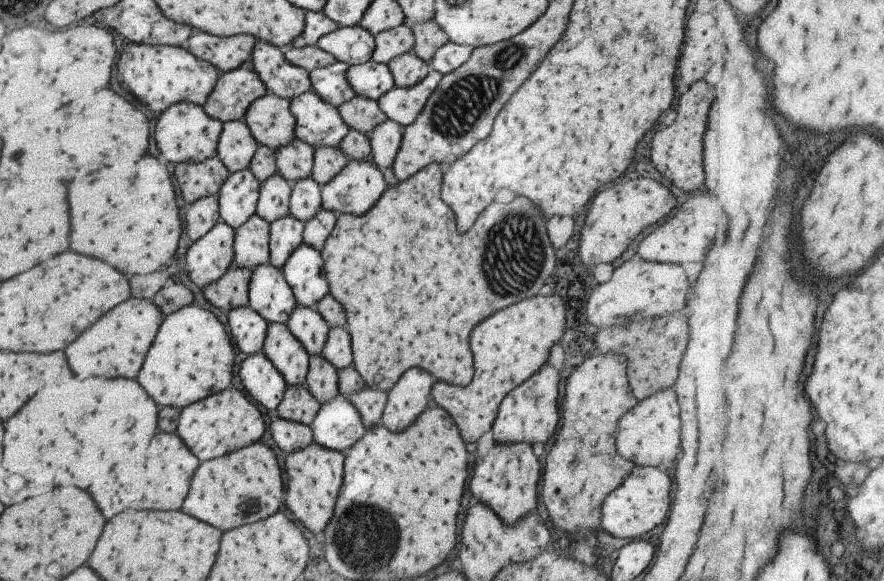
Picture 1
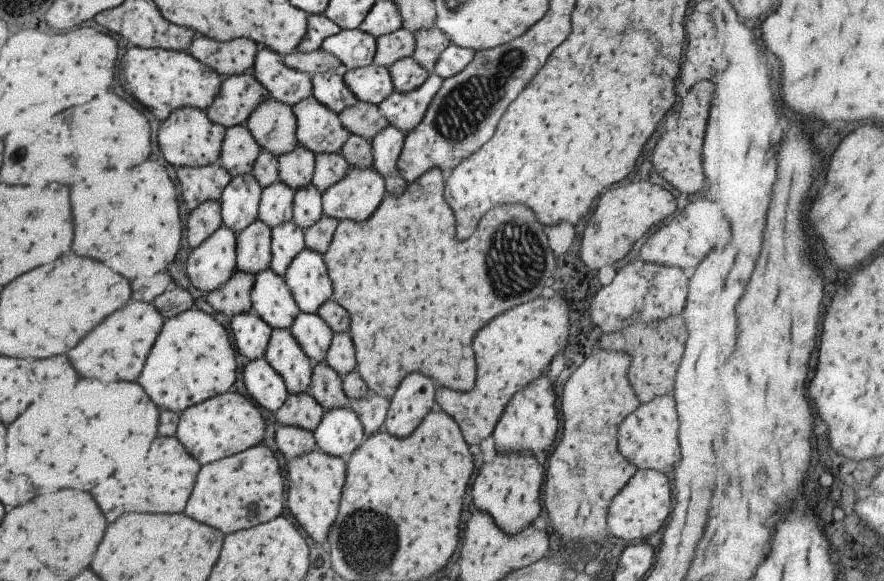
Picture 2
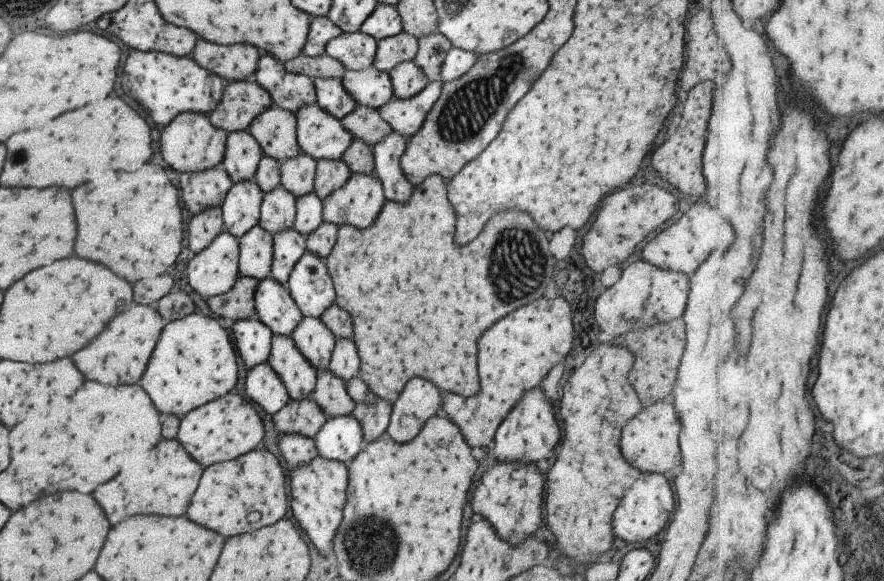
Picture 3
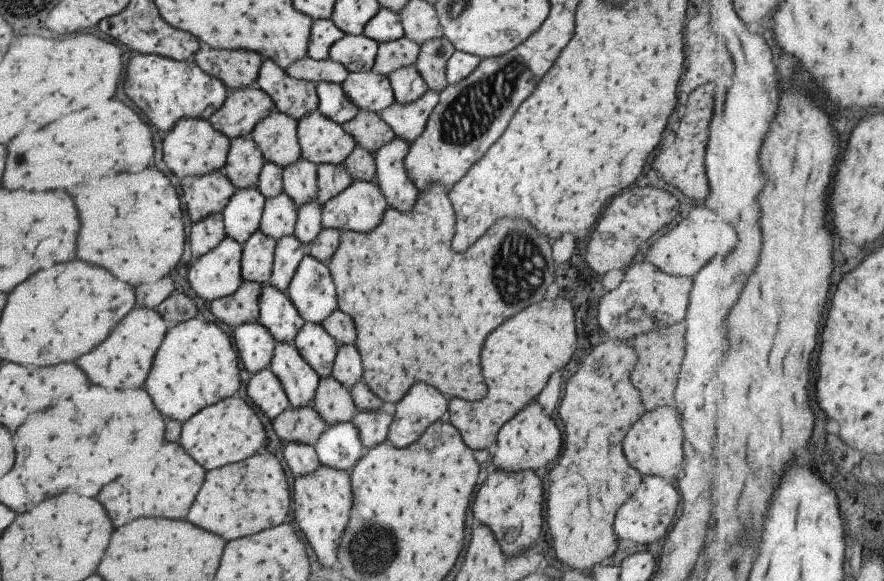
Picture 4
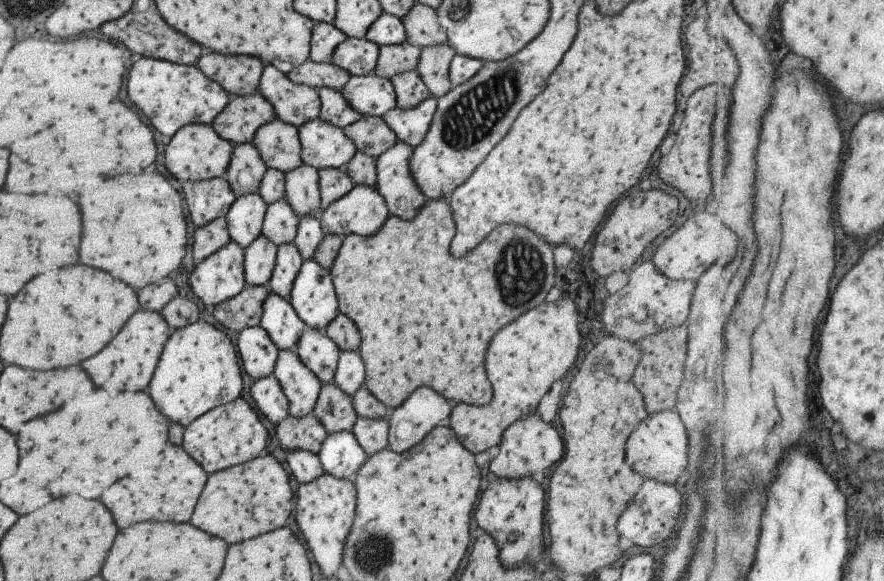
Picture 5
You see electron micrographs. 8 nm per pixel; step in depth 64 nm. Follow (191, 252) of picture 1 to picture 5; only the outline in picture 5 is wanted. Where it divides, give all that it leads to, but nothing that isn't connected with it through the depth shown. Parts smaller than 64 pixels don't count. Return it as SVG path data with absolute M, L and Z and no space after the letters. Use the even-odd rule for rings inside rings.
M231 240L205 260L200 260L189 276L193 294L208 308L235 298L245 285L243 249Z

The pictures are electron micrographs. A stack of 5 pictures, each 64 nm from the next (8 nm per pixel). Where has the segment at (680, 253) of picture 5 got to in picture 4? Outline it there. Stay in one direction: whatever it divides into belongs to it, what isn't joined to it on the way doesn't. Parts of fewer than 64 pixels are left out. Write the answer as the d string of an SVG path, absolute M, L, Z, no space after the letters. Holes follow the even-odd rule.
M699 206L697 210L695 208L689 210L689 214L681 222L665 234L661 234L649 246L645 260L669 276L684 276L692 279L709 260L731 254L735 246L737 246L737 232L725 220L725 214L723 220L717 220L717 216L711 210Z

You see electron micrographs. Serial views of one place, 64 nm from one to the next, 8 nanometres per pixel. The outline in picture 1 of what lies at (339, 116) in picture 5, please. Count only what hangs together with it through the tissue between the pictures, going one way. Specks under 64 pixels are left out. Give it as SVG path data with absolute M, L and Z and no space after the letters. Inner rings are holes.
M335 61L331 66L314 68L308 72L310 90L323 102L337 108L342 102L347 102L356 95L345 80L347 69L348 66L339 61Z

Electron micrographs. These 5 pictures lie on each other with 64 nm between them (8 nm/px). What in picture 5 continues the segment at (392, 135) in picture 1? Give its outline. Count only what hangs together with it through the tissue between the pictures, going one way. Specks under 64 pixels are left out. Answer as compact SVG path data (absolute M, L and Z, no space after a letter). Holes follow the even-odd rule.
M396 141L389 150L375 159L376 185L374 186L385 202L388 214L401 220L417 216L421 206L428 201L415 184L409 172L409 157L412 148Z

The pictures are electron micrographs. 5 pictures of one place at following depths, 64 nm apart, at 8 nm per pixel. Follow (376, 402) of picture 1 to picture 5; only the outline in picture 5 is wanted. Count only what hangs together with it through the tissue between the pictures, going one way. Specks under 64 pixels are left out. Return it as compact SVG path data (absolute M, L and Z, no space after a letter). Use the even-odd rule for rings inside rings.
M356 417L350 433L368 457L377 454L383 448L388 448L388 421L386 420L365 420Z

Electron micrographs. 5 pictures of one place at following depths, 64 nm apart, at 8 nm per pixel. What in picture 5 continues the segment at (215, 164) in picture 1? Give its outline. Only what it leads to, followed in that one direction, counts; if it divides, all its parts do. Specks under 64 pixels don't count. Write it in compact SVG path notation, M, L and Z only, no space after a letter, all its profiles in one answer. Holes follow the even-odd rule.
M222 177L199 182L187 180L182 183L182 190L189 218L197 228L215 218L224 218L236 197Z

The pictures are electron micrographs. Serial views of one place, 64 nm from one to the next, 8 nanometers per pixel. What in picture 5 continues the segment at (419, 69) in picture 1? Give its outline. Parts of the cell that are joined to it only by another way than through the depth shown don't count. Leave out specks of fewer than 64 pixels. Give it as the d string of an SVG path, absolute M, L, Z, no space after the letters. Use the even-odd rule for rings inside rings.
M416 71L401 72L390 78L396 96L396 107L407 110L415 108L430 96L427 87Z

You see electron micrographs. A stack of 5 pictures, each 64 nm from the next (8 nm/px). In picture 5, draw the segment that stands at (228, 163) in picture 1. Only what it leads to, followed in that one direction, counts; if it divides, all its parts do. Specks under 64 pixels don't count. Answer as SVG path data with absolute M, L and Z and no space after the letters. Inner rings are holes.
M252 143L232 145L231 158L222 178L227 181L233 196L247 196L259 190L259 182L265 174L257 149Z

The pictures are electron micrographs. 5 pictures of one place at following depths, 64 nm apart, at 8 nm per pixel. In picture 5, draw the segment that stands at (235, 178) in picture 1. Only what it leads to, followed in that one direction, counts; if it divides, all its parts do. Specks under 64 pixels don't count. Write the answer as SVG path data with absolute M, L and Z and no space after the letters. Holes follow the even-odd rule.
M258 192L236 196L224 216L230 240L242 249L247 248L257 236L261 235L265 211L266 204Z

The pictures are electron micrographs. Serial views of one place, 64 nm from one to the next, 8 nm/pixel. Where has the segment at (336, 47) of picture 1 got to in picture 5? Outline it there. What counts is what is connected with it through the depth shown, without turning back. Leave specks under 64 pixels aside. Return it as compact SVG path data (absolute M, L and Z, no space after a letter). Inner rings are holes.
M346 37L333 52L330 63L346 70L350 76L373 73L379 47L364 38Z

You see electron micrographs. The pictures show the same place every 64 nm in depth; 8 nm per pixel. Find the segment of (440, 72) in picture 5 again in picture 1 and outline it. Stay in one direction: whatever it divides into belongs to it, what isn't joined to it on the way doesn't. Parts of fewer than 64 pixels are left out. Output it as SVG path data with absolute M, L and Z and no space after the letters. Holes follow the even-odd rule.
M433 19L415 24L410 29L414 36L411 52L425 64L429 64L435 50L439 50L448 41L447 35L435 24Z

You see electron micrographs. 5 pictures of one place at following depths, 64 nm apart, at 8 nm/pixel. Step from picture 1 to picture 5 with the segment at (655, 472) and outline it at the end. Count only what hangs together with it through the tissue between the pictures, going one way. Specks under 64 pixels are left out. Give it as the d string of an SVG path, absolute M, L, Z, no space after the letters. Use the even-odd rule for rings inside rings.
M645 480L641 484L639 492L633 496L633 500L627 504L627 508L617 518L617 524L615 524L617 534L619 534L619 538L631 540L633 544L637 544L641 548L655 546L673 533L671 530L675 526L679 508L681 508L681 496L673 488L673 485L661 484L655 480Z

